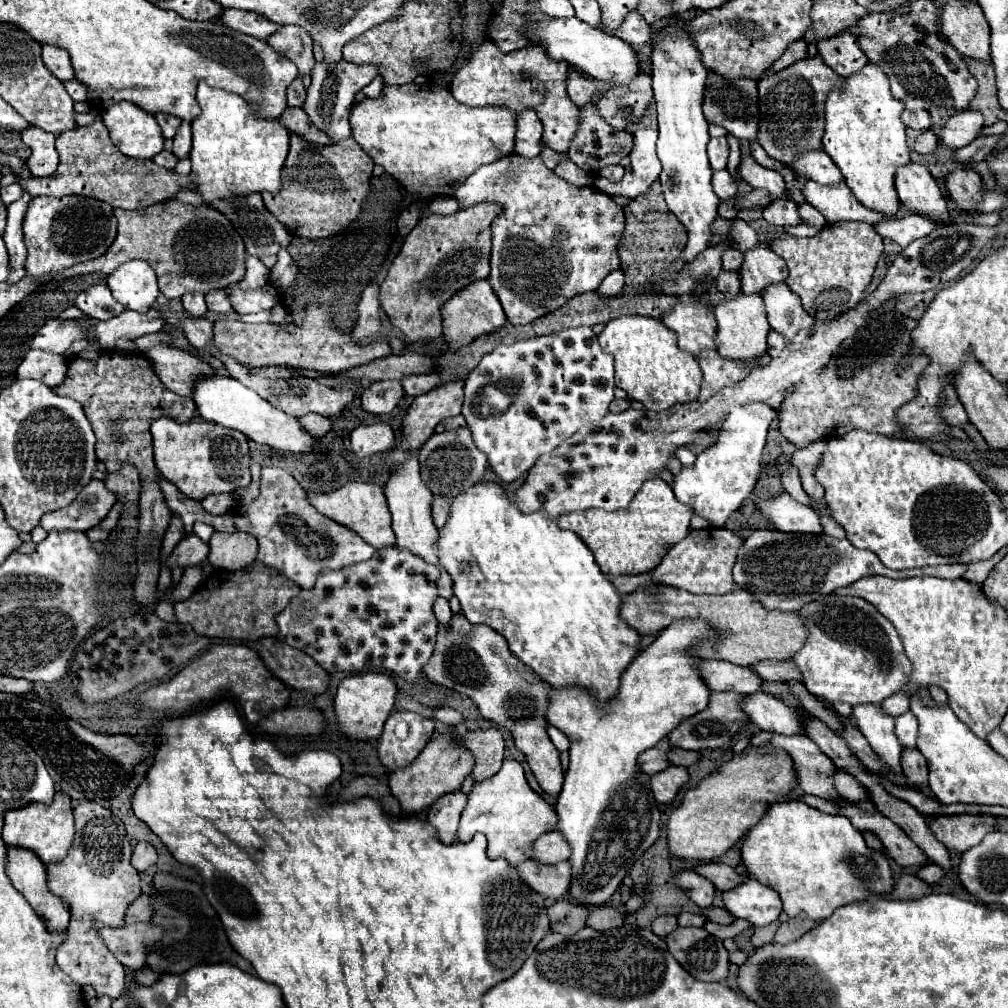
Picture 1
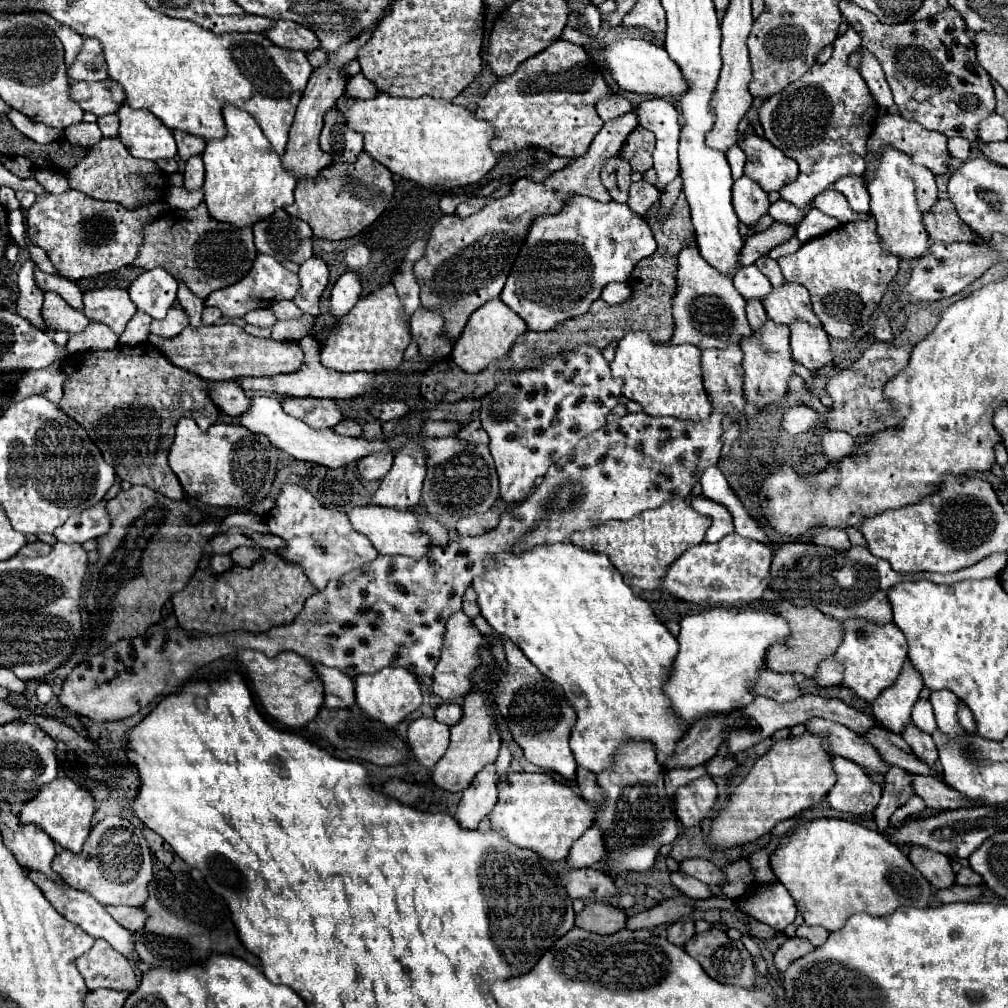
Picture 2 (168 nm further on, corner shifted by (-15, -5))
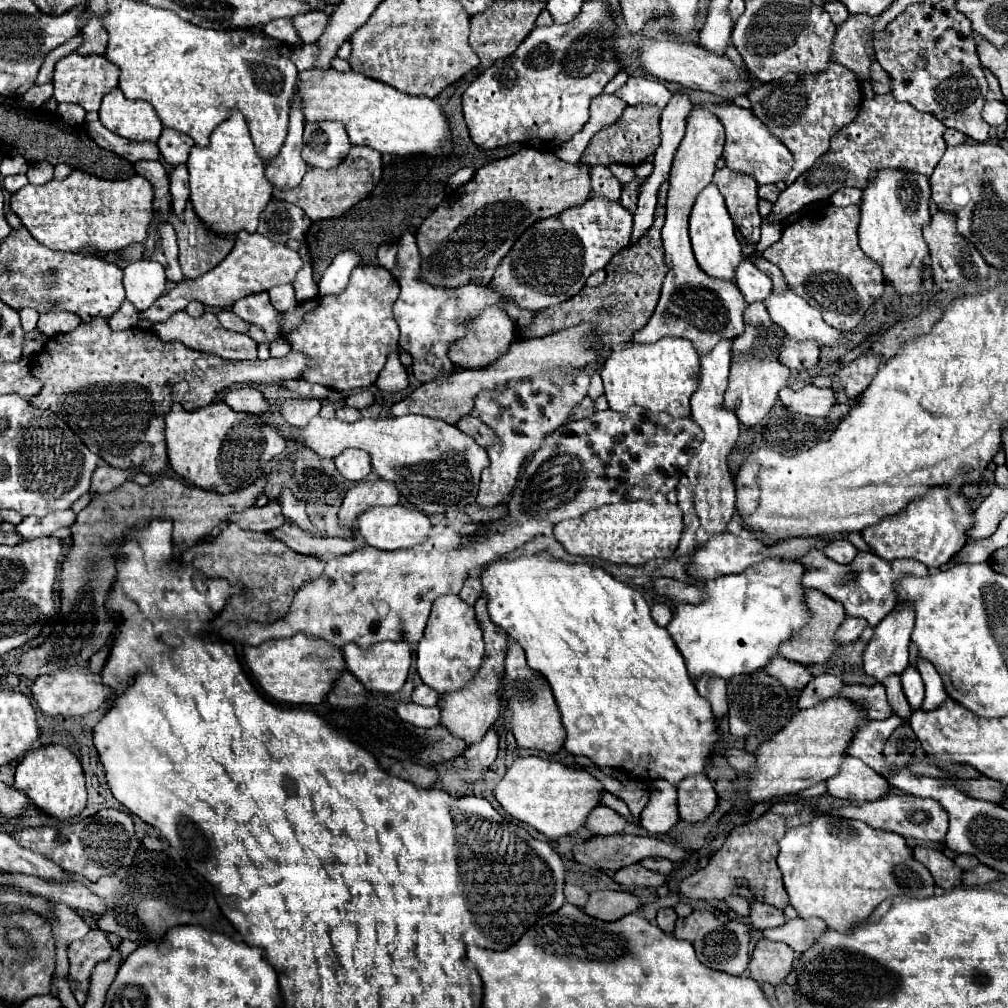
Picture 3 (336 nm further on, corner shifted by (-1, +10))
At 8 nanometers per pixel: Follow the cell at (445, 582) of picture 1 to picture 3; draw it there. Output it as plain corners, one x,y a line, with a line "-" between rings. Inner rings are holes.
469,577
461,589
461,599
467,603
467,605
475,605
475,601
481,597
481,581
477,577

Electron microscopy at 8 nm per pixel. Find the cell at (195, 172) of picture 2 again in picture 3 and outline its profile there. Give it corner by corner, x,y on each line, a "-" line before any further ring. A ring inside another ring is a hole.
179,165
177,169
171,171
171,177
169,179
171,179
171,197
173,197
171,209
173,209
173,213
177,213
177,217
181,217
183,211
185,211
187,199
189,199
187,167
185,165

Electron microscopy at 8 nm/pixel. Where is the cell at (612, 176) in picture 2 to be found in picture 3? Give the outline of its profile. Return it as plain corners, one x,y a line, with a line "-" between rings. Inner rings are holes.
605,165
591,167
591,197
603,197
609,201
619,201
621,197
621,183

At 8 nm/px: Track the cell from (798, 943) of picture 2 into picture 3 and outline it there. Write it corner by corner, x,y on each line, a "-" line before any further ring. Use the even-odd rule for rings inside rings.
759,939
753,951
753,957
749,961
749,975
759,985
769,983
777,987
787,979
793,959
795,959
795,953
789,945
775,943
769,939

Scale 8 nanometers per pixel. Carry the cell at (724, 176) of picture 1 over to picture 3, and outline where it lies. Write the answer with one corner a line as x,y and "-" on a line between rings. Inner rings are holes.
723,167
717,169
713,175
713,183
721,191
729,215
741,235
747,239
747,243
755,245
759,241
759,225
761,215
757,211
757,183
749,179
747,175
733,173
731,169

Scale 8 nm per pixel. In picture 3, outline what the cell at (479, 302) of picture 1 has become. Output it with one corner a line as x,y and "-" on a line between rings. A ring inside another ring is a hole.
487,307
483,313
479,313
467,329
467,337
463,341
457,341
449,349
449,359
453,365
461,369
483,369
493,365
501,355
505,355
513,343
515,337
515,325
509,319
509,315
503,309
497,307

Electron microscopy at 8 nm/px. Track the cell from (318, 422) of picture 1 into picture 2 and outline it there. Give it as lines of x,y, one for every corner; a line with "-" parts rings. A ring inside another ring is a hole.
341,420
341,422
333,428
333,432
343,434
343,436
361,436
361,426
359,426
357,422
353,422
353,420

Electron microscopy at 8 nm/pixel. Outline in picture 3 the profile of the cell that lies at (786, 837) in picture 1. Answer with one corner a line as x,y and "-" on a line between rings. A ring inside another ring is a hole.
817,815
815,821
809,825
801,825
789,829
787,835
779,843
781,851
777,855
777,865
783,873
783,883
789,893
791,905
797,909
799,917
819,917
823,919
829,929
849,933
853,925
861,925
873,913
873,909
883,903
887,897
895,895
909,895
909,897
931,897
935,895
935,881
925,865
921,865
913,857
913,847
905,841
905,837
873,829
863,821
833,817
833,815

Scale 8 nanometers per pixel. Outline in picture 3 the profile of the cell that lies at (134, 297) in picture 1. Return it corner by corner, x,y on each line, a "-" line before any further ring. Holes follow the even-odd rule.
141,259
125,267
123,285
127,291
127,299
141,313
149,309
165,291
167,277
161,263

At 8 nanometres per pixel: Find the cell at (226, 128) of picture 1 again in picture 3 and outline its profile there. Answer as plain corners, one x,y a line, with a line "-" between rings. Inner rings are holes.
233,111
227,121
223,121
213,133
209,147
193,147
189,161
189,187
191,205
209,231
223,237
237,235
239,231
253,233
259,223
261,211
267,207
273,195
273,187
265,177
265,163
255,151
249,137
249,127
241,113

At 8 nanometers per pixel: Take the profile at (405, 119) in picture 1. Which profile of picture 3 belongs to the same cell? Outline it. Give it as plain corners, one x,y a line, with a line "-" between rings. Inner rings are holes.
311,69
297,73
297,93
305,123
341,121
353,145
367,145
379,153
449,153
449,121
443,109
429,97
405,95
363,73
339,73
335,69

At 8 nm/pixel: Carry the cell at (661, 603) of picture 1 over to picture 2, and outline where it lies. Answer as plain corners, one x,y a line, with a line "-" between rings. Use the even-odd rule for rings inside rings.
771,602
769,608
787,620
791,634
787,636
785,642
773,644
767,654
765,654
765,668
773,670
773,672
789,672
789,674
803,674
807,678
811,678
815,674
815,664
819,664
819,660
831,656
835,652
835,648
839,646
839,640
843,638
841,628
839,628
839,620
823,616
817,608
795,608
791,602

